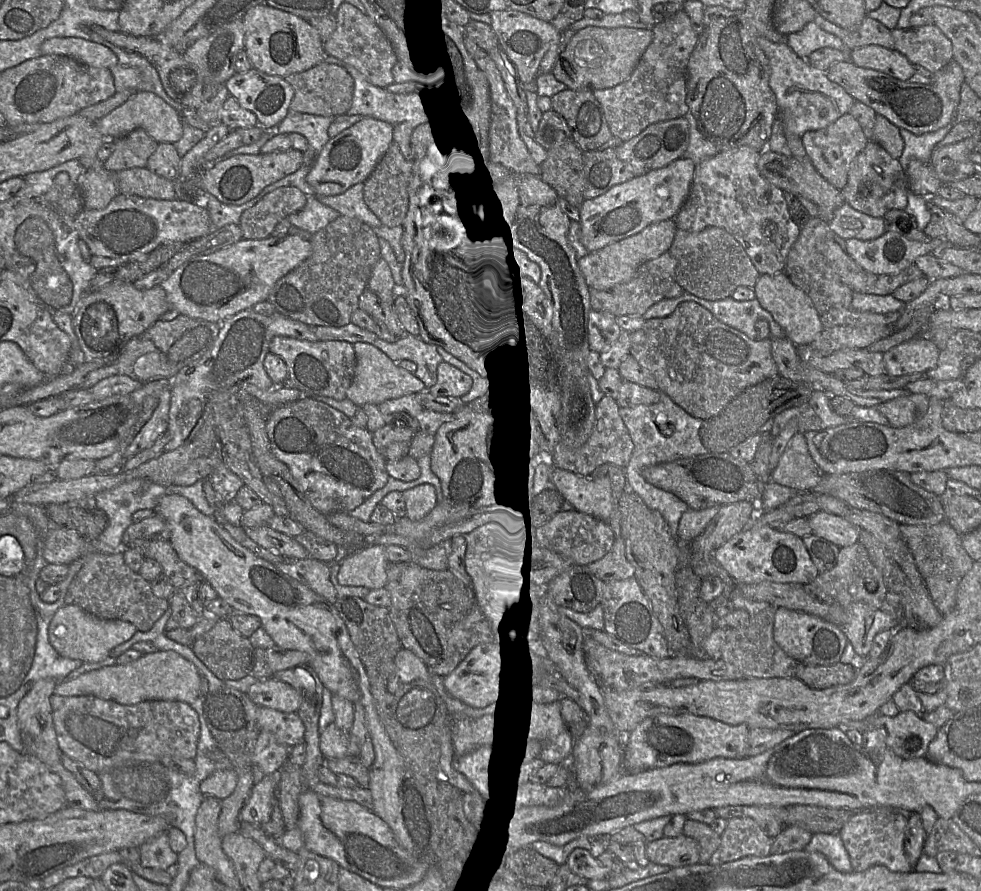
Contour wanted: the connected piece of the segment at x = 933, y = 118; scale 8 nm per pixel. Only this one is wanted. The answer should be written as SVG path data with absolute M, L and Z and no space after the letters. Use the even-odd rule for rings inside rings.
M851 60L831 65L826 76L840 85L855 101L862 102L898 128L915 135L939 130L954 121L964 83L963 70L954 60L934 73L930 85L902 81L877 70L859 67Z

